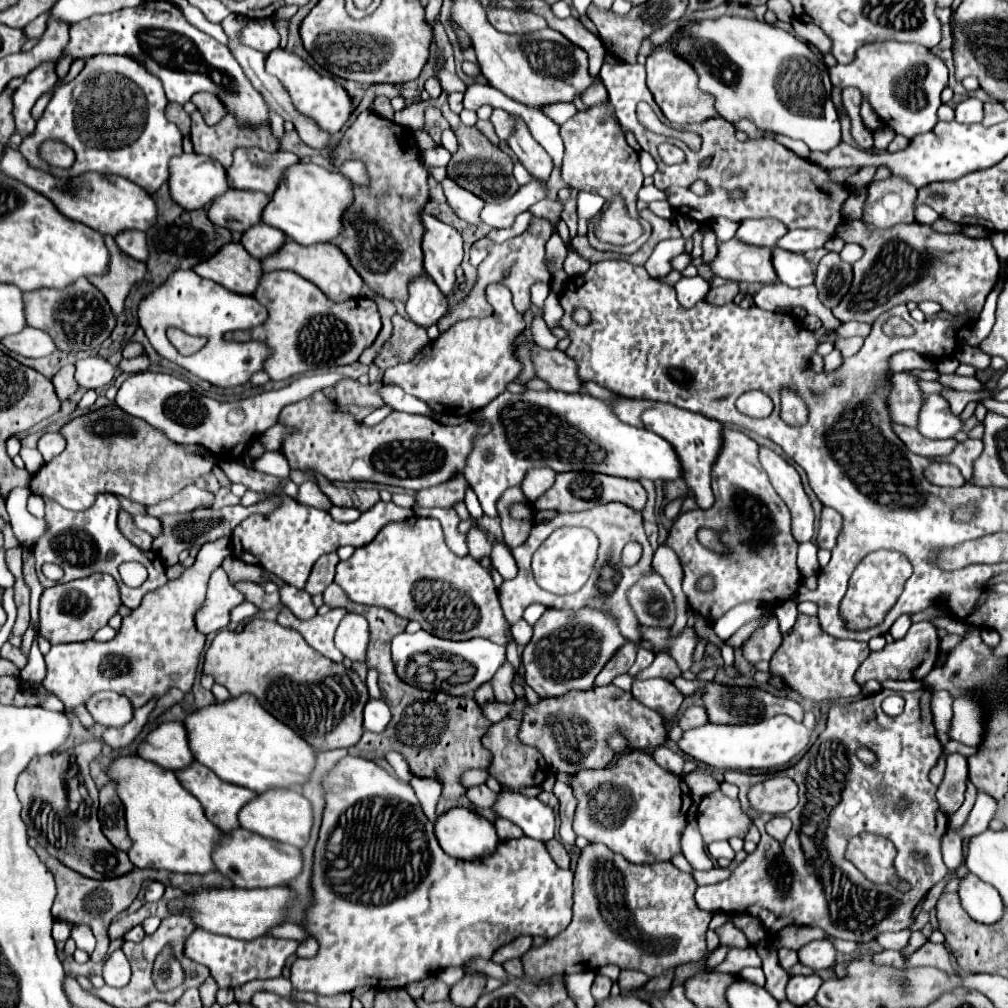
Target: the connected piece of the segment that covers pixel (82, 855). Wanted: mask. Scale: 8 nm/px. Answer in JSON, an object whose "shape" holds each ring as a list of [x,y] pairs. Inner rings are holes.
{"shape":[[[93,740],[93,742],[85,742],[81,746],[75,746],[75,748],[69,748],[61,754],[39,756],[37,760],[33,760],[29,764],[29,768],[25,768],[25,772],[19,774],[19,780],[17,780],[17,794],[23,804],[21,818],[25,820],[25,824],[29,828],[29,836],[37,838],[37,842],[41,846],[45,846],[47,852],[51,856],[55,856],[57,860],[61,860],[67,868],[71,868],[87,878],[95,878],[95,880],[119,878],[135,868],[133,862],[129,860],[127,852],[117,850],[109,840],[105,840],[105,834],[101,832],[101,824],[97,818],[99,790],[97,790],[93,778],[89,776],[89,762],[101,752],[101,746],[103,746],[101,740]],[[69,780],[77,782],[75,790],[71,790]],[[37,802],[51,806],[51,812],[59,820],[59,828],[67,832],[67,836],[71,838],[71,844],[65,846],[63,842],[57,842],[57,840],[51,842],[47,838],[47,834],[35,826],[33,806]]]}

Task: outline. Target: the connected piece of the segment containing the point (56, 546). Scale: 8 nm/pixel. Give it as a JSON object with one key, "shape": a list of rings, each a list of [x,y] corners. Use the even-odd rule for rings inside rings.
{"shape":[[[113,494],[97,496],[93,508],[89,508],[85,512],[65,510],[61,504],[57,504],[57,502],[49,500],[49,498],[43,498],[43,500],[45,500],[45,510],[47,510],[45,520],[47,520],[49,528],[47,528],[47,534],[35,546],[35,560],[37,560],[37,576],[39,576],[39,582],[45,588],[51,588],[55,584],[53,580],[45,578],[43,572],[41,572],[41,566],[45,562],[59,564],[65,570],[65,578],[61,582],[71,582],[71,580],[77,580],[77,578],[87,578],[93,572],[107,572],[107,574],[111,574],[117,580],[119,588],[121,588],[123,604],[129,606],[131,610],[141,604],[141,600],[143,600],[143,596],[147,592],[153,592],[153,590],[161,588],[163,584],[167,584],[165,564],[163,564],[161,556],[157,556],[153,550],[149,550],[149,552],[139,550],[135,544],[131,544],[119,532],[119,528],[117,528],[117,514],[121,510],[121,504],[119,504],[119,498],[117,496],[113,496]],[[127,560],[141,562],[149,570],[149,578],[139,588],[129,588],[119,578],[117,566],[121,562],[127,562]]]}

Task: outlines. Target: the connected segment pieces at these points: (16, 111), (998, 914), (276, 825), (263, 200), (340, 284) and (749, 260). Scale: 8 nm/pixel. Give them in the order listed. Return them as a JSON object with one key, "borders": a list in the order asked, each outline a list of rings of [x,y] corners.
{"borders":[[[[55,64],[37,66],[33,72],[29,72],[29,76],[25,76],[25,82],[13,94],[13,118],[17,132],[31,134],[35,130],[31,108],[39,96],[49,92],[51,86],[55,86],[55,82],[57,82]]],[[[967,874],[961,880],[959,898],[967,914],[981,924],[997,924],[1003,918],[1005,904],[999,892],[973,874]]],[[[297,790],[265,792],[257,796],[255,802],[249,802],[245,808],[241,808],[241,828],[257,832],[263,838],[291,844],[295,848],[305,848],[305,844],[309,842],[311,826],[313,826],[311,802]]],[[[229,190],[225,196],[219,196],[209,208],[209,220],[217,226],[229,228],[231,232],[245,232],[251,226],[261,222],[261,214],[269,204],[269,196],[263,192],[249,190]]],[[[289,240],[285,244],[285,248],[281,248],[281,252],[277,252],[277,256],[269,256],[269,260],[263,260],[265,264],[265,272],[271,270],[291,270],[301,274],[303,278],[307,278],[309,282],[313,282],[329,300],[333,302],[345,302],[345,300],[353,300],[361,294],[363,288],[363,280],[359,276],[359,272],[351,266],[349,258],[343,254],[341,248],[337,248],[335,244],[313,244],[309,248],[301,248],[301,244],[293,244],[293,240]]],[[[733,238],[719,244],[719,254],[717,260],[711,262],[711,268],[717,276],[725,280],[735,280],[743,284],[771,284],[777,282],[777,272],[771,264],[771,254],[771,248],[753,248]]]]}

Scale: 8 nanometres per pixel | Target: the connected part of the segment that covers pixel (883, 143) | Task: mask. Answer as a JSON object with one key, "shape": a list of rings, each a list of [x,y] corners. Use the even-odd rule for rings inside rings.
{"shape":[[[881,124],[881,126],[873,132],[873,138],[875,138],[875,148],[885,150],[885,148],[889,146],[889,142],[895,138],[895,132],[893,132],[887,124]]]}

